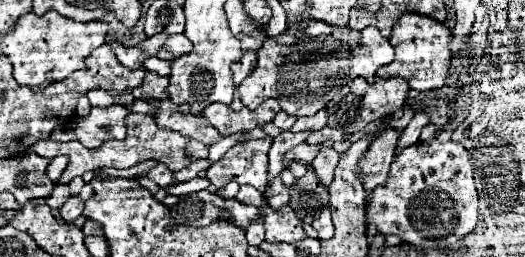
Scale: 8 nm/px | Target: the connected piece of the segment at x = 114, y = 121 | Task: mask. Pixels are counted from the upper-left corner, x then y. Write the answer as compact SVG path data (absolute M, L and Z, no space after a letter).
M110 105L110 107L92 107L88 117L80 117L74 121L72 129L76 133L76 139L88 147L94 149L102 145L106 139L122 139L126 137L124 117L128 115L128 107L124 105Z

